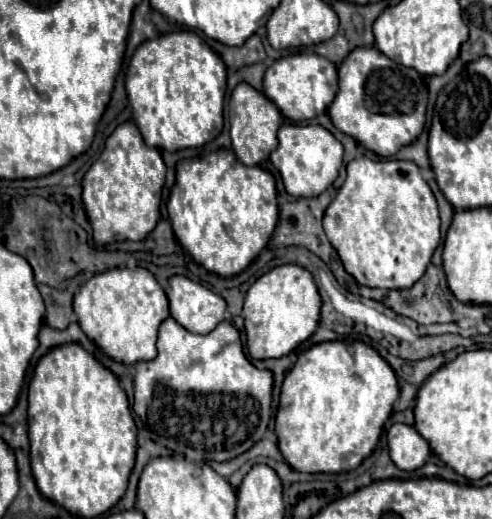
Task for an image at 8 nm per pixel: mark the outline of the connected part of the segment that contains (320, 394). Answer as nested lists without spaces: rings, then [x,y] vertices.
[[[325,341],[313,345],[297,357],[297,363],[283,381],[275,415],[275,433],[279,437],[279,451],[283,459],[291,469],[311,475],[353,471],[375,451],[383,423],[389,419],[397,395],[399,383],[393,369],[369,345],[361,341]]]

